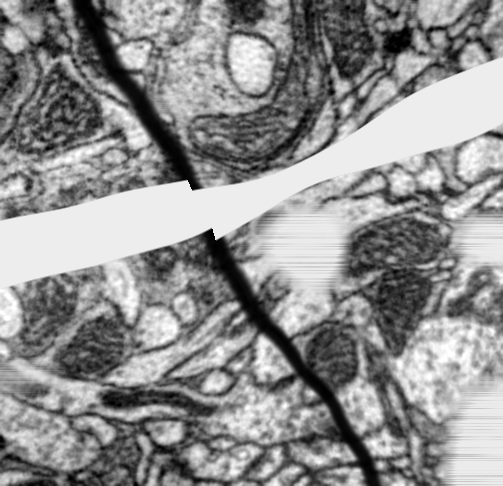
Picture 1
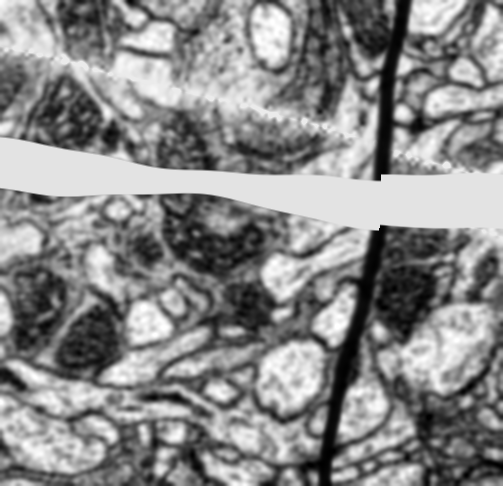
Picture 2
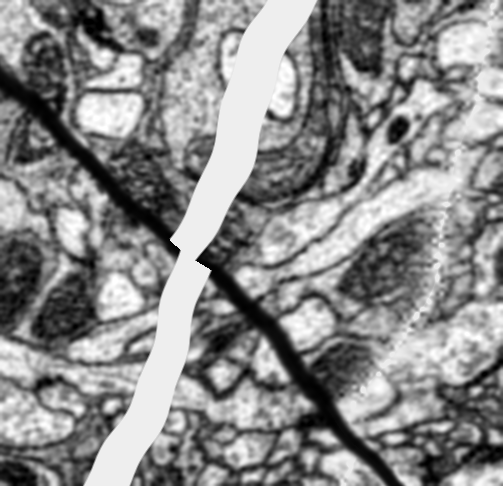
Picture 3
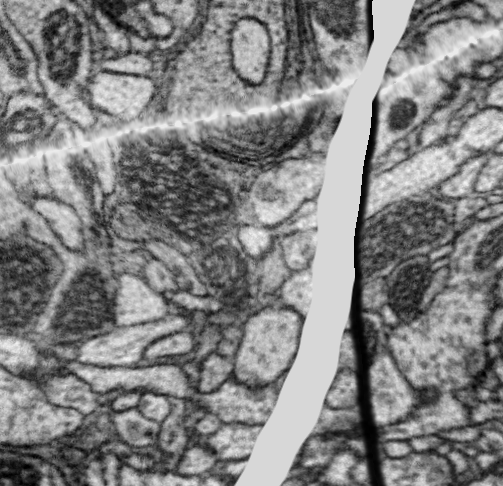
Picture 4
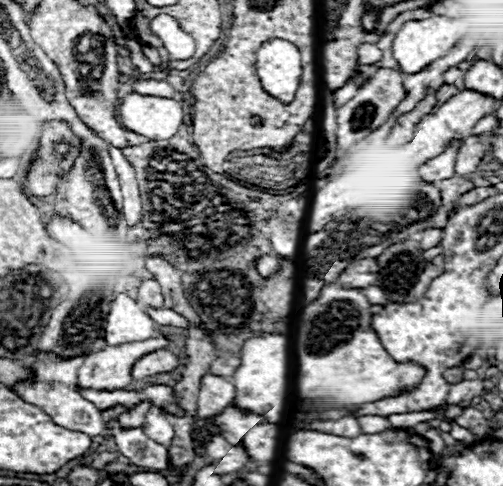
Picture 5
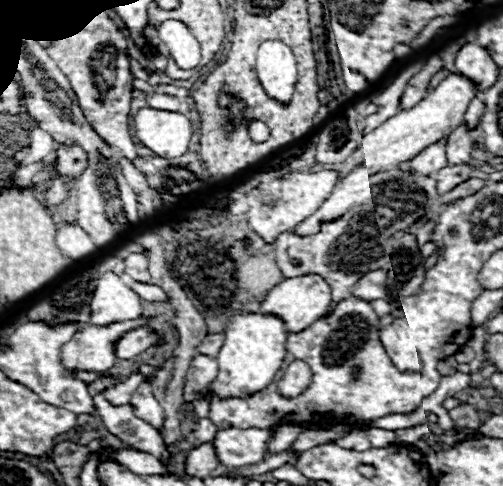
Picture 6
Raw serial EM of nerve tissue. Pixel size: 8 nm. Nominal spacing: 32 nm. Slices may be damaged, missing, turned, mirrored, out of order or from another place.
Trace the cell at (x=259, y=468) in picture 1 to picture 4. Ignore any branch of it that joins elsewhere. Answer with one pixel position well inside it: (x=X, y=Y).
(x=318, y=449)

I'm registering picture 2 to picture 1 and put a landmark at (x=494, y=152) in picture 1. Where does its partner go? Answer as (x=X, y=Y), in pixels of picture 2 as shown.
(x=464, y=95)

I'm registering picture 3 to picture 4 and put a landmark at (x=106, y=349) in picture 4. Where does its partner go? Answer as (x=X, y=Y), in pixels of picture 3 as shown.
(x=88, y=348)

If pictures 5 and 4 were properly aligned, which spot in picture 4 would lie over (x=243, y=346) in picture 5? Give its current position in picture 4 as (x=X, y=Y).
(x=245, y=325)

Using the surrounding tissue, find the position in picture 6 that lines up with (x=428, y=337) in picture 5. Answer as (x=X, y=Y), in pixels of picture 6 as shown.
(x=423, y=329)

